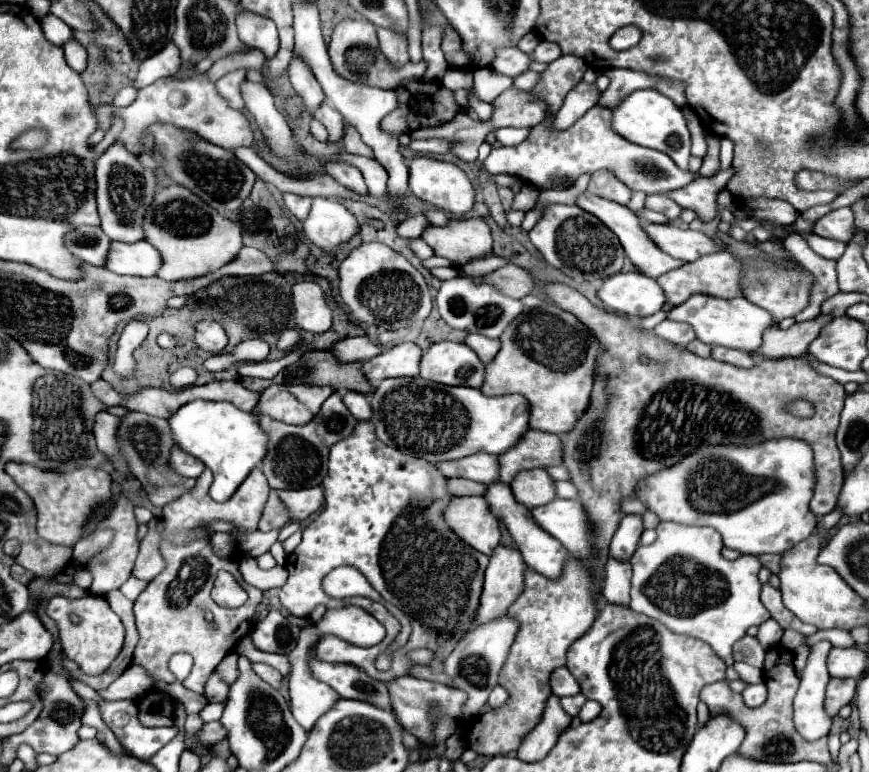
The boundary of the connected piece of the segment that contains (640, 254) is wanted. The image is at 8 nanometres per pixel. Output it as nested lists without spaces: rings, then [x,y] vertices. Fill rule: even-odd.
[[[582,193],[582,195],[578,195],[576,205],[582,207],[584,211],[596,215],[600,221],[604,221],[604,225],[606,225],[608,229],[612,229],[612,231],[616,233],[616,237],[620,239],[620,243],[622,243],[622,247],[624,247],[628,259],[630,259],[644,275],[650,275],[650,277],[656,279],[656,277],[660,277],[660,275],[664,275],[664,273],[668,273],[668,271],[678,269],[678,267],[684,265],[684,261],[672,259],[670,255],[666,255],[666,253],[662,253],[660,249],[656,249],[656,245],[654,245],[654,243],[650,241],[650,237],[644,233],[644,229],[642,229],[638,217],[636,217],[634,211],[630,211],[628,207],[624,207],[624,205],[620,205],[620,203],[612,203],[612,201],[608,201],[608,199],[602,199],[602,197],[598,197],[598,195],[592,195],[592,193]]]

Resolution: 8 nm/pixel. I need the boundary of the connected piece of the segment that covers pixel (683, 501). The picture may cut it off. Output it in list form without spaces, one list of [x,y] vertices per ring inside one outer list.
[[[768,439],[756,445],[720,443],[700,445],[694,453],[682,457],[676,465],[656,471],[644,477],[636,487],[636,497],[658,513],[662,521],[676,521],[684,525],[710,525],[720,535],[726,547],[740,553],[784,553],[796,543],[806,539],[816,527],[816,515],[812,515],[808,503],[816,483],[814,455],[808,443],[802,439]]]

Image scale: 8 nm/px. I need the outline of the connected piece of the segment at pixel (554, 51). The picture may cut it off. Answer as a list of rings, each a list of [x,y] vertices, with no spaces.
[[[542,41],[542,43],[536,47],[536,51],[534,51],[534,59],[536,59],[538,63],[554,61],[554,59],[560,57],[560,55],[562,55],[560,47],[558,47],[556,43],[552,43],[552,41]]]

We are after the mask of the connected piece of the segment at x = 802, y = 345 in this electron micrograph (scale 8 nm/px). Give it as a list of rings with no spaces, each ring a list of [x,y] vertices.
[[[822,313],[816,319],[796,323],[786,331],[782,331],[780,327],[772,327],[764,333],[764,343],[756,353],[766,355],[768,359],[800,357],[808,351],[808,345],[812,343],[812,339],[816,339],[822,327],[828,325],[832,319],[834,319],[832,315]]]

